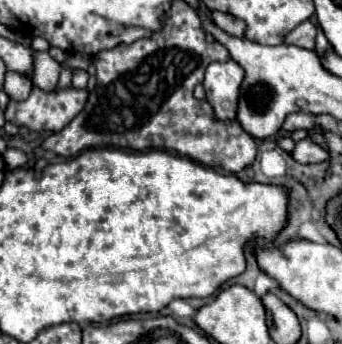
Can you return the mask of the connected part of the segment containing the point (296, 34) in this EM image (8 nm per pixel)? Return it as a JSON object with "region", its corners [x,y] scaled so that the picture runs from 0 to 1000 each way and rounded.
{"region":[[[892,58],[892,64],[874,70],[851,99],[839,99],[833,122],[839,122],[839,128],[863,128],[863,134],[874,134],[874,140],[921,145],[921,93],[927,93],[927,81],[921,81],[904,58]]]}

